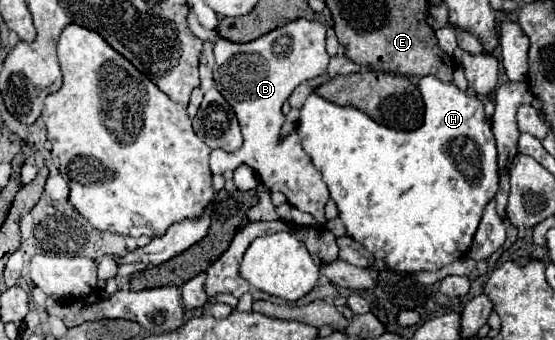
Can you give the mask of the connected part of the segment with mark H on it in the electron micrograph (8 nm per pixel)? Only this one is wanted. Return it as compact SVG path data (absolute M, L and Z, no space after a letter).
M423 76L419 80L419 90L423 96L423 102L427 102L425 108L425 116L423 116L423 124L415 130L391 130L387 126L377 124L375 120L371 120L365 112L353 108L353 106L337 106L317 94L311 94L305 100L305 106L301 108L301 128L297 128L297 134L303 142L303 150L311 156L313 166L321 172L325 184L329 186L331 198L337 204L339 210L339 218L343 220L345 228L347 228L347 236L351 236L353 240L357 240L359 244L363 244L365 248L369 248L369 252L375 254L377 260L385 260L385 264L393 270L399 272L419 272L419 270L439 270L447 264L451 264L457 256L463 256L473 242L475 230L479 226L481 214L485 204L495 196L497 192L497 148L495 148L495 140L493 140L493 132L489 128L489 124L485 122L485 112L483 112L483 104L477 96L469 96L465 92L461 92L453 82L441 82L435 76Z

